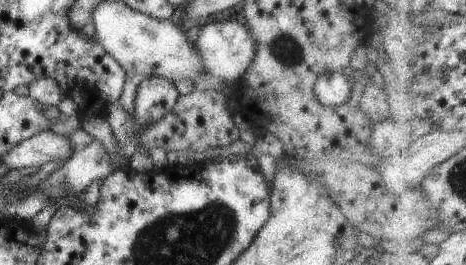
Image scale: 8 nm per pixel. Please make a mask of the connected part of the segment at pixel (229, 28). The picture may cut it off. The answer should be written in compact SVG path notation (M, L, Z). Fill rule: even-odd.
M234 20L203 21L197 36L192 42L201 58L201 71L208 76L217 76L226 80L236 80L245 73L255 55L256 43L244 25Z

